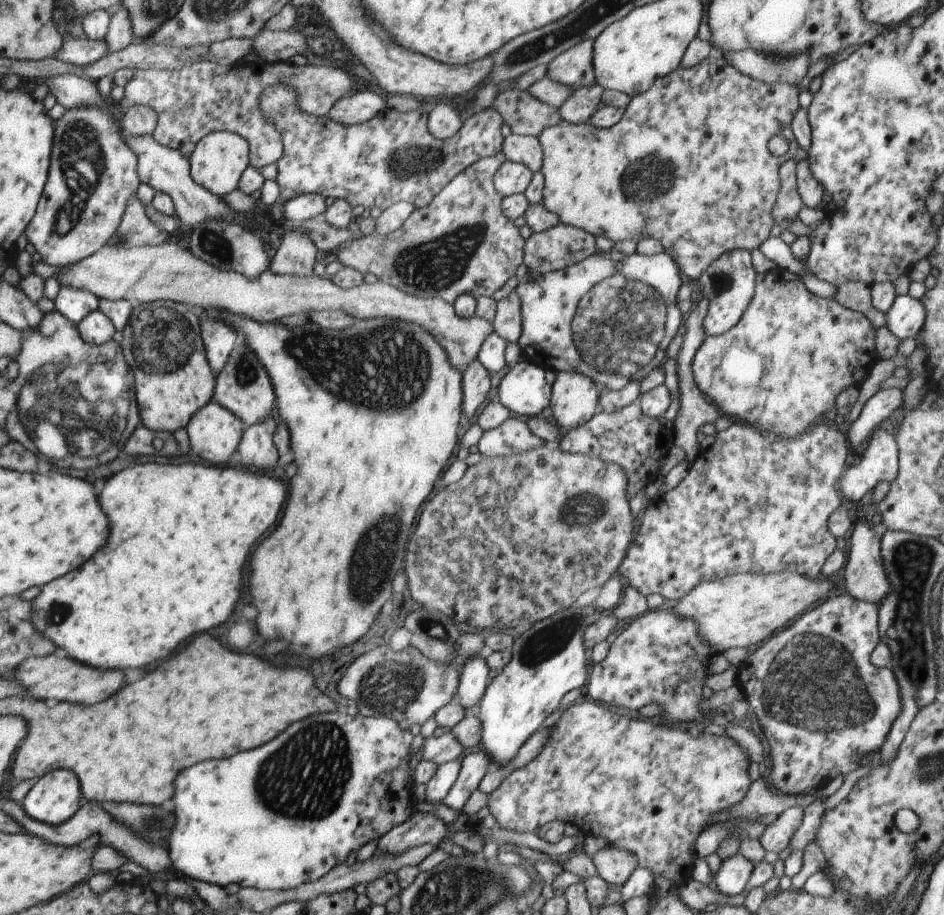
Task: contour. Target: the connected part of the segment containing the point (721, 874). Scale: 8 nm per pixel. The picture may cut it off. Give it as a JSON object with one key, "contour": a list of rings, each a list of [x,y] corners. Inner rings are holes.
{"contour":[[[739,852],[722,860],[720,870],[713,876],[713,885],[722,894],[734,896],[746,888],[755,865]]]}

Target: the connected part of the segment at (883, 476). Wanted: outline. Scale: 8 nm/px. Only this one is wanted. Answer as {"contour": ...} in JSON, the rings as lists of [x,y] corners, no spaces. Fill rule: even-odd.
{"contour":[[[876,426],[861,454],[858,466],[844,468],[838,480],[840,498],[858,502],[880,482],[896,480],[899,471],[898,445],[892,432]]]}

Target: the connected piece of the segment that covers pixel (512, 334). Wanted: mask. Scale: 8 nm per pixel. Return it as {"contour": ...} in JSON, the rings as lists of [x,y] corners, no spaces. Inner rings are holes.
{"contour":[[[514,290],[506,298],[497,301],[494,331],[509,344],[517,343],[522,334],[521,300]]]}

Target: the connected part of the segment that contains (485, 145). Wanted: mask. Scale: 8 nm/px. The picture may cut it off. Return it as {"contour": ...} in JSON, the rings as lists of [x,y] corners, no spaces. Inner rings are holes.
{"contour":[[[290,86],[266,88],[260,96],[264,120],[274,124],[282,136],[284,150],[277,162],[279,202],[302,194],[321,194],[342,199],[352,207],[386,208],[395,202],[411,202],[416,208],[428,206],[454,176],[468,166],[496,156],[502,146],[504,119],[494,108],[476,111],[462,122],[452,138],[437,139],[427,127],[426,104],[409,112],[385,108],[366,122],[342,126],[329,116],[308,116],[298,109],[296,92]]]}

